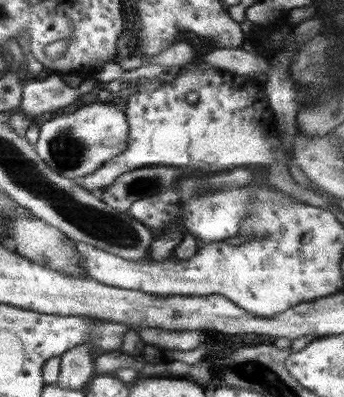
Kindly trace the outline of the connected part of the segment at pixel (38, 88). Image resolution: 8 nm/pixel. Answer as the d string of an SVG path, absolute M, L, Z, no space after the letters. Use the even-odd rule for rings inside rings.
M53 71L45 78L36 78L23 85L23 96L19 106L28 117L39 122L50 116L50 113L53 115L63 107L72 105L78 97L89 93L96 86L105 89L105 83L93 77L85 78L78 87L70 87Z

